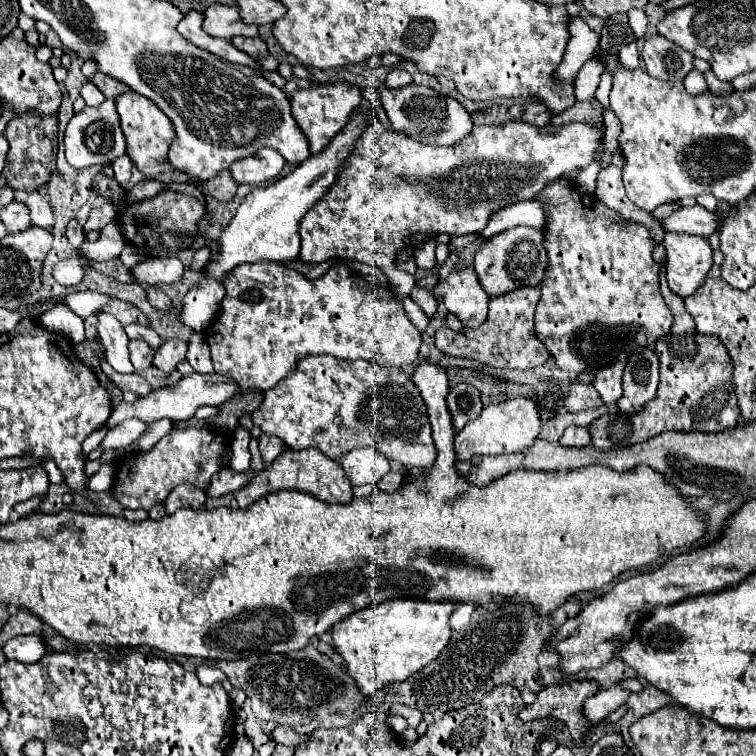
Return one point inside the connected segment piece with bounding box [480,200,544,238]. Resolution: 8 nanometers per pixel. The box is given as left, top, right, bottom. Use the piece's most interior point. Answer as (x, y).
(529, 213)

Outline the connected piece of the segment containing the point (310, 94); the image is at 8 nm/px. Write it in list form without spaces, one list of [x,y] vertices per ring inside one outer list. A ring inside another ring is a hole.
[[[326,82],[326,84],[312,84],[310,88],[296,90],[290,98],[292,116],[298,120],[298,126],[306,134],[310,142],[310,152],[318,154],[328,146],[328,142],[346,126],[350,114],[362,102],[362,90],[350,82]]]

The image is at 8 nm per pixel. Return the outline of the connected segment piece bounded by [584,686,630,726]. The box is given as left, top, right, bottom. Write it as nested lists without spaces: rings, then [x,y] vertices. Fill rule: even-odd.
[[[610,686],[606,690],[600,690],[598,694],[594,694],[592,698],[586,700],[584,714],[596,726],[602,718],[606,718],[616,708],[620,708],[628,700],[628,696],[630,696],[630,692],[620,686]]]

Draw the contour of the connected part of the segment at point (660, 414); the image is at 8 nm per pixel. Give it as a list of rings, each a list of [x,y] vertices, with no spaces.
[[[662,280],[660,284],[662,284],[664,298],[668,298],[668,306],[672,308],[672,312],[676,316],[668,336],[664,336],[656,342],[656,354],[660,358],[660,388],[656,392],[656,398],[650,400],[640,412],[636,412],[632,416],[624,416],[622,412],[610,412],[610,414],[598,418],[596,422],[592,422],[588,430],[592,434],[592,444],[598,450],[606,452],[612,448],[624,448],[624,446],[640,444],[640,442],[654,438],[656,434],[670,432],[670,430],[672,432],[724,432],[724,430],[738,426],[740,408],[738,408],[734,382],[732,382],[732,364],[734,362],[732,362],[726,346],[716,336],[700,334],[696,330],[692,316],[684,308],[684,300],[674,296],[674,292],[670,292],[666,280]]]

